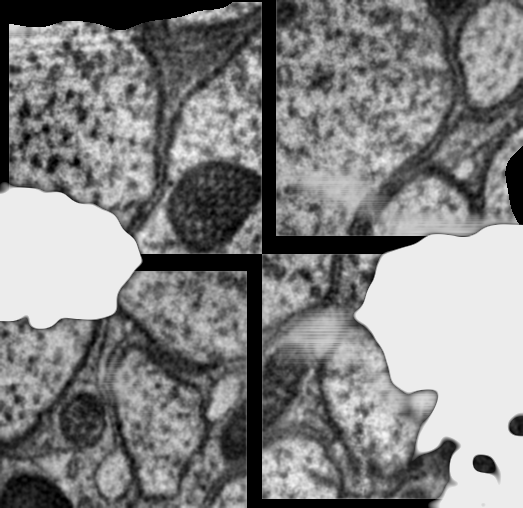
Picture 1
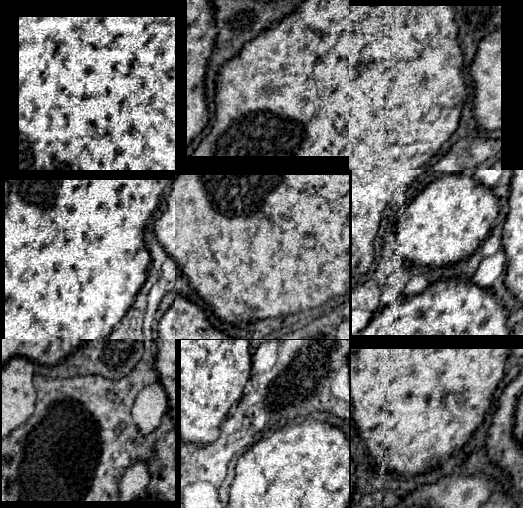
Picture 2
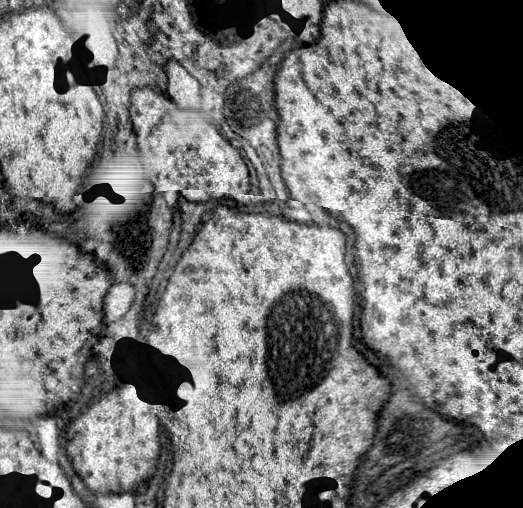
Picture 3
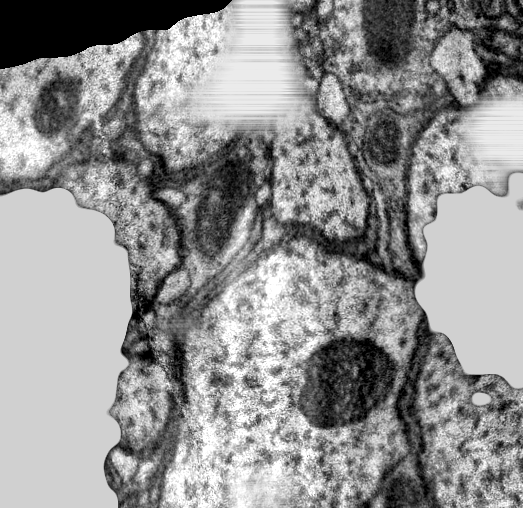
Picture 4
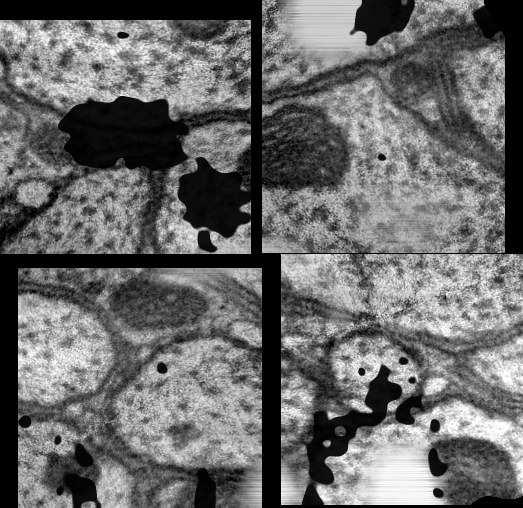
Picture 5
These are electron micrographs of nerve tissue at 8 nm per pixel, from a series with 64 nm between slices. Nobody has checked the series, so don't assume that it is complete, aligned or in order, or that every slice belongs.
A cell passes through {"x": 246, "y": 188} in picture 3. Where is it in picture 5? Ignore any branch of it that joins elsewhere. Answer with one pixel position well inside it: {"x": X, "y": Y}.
{"x": 103, "y": 215}

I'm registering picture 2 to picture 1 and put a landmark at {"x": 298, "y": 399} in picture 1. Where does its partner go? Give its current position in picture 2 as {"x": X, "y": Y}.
{"x": 328, "y": 378}

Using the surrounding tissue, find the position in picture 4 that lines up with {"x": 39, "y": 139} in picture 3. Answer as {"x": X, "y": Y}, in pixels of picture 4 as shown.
{"x": 182, "y": 113}

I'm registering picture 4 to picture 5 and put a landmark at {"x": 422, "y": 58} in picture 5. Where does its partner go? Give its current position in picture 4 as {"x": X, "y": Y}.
{"x": 425, "y": 505}

